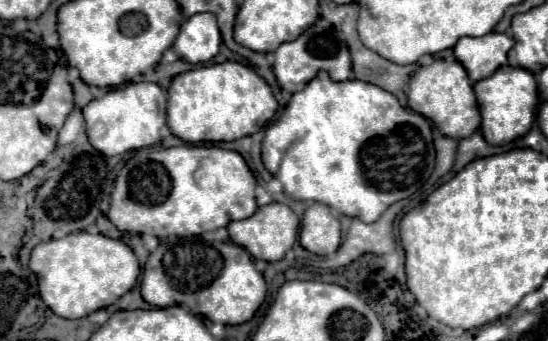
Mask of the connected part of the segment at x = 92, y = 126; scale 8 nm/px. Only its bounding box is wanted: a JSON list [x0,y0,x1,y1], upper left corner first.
[82,82,166,156]

